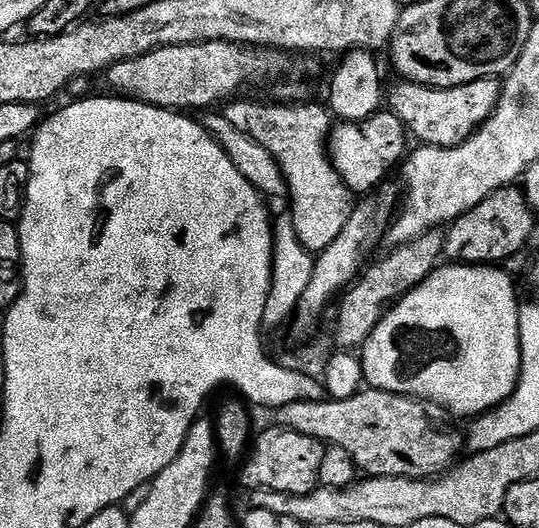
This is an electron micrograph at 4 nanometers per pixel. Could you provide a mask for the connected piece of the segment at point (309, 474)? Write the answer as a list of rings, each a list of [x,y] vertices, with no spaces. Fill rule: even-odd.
[[[270,425],[252,440],[241,471],[241,483],[250,492],[274,491],[284,495],[306,495],[317,490],[321,482],[321,462],[325,447],[321,440],[303,437],[303,433]],[[249,459],[249,460],[248,460]]]

